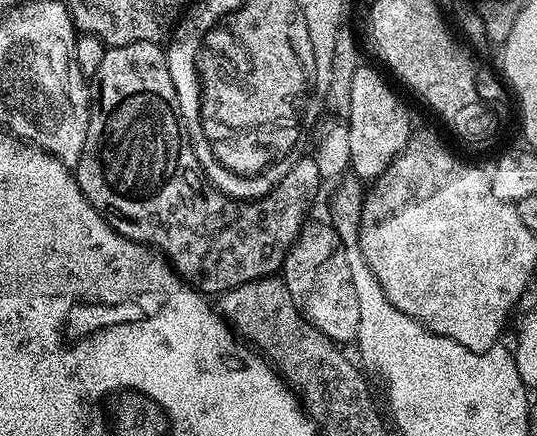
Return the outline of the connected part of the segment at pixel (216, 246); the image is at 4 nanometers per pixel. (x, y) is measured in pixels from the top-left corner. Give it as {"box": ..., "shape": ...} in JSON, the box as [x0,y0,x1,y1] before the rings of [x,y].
{"box":[76,42,322,296],"shape":[[[156,42],[112,46],[100,60],[100,68],[92,75],[88,140],[84,140],[76,177],[80,192],[117,234],[153,248],[174,267],[183,282],[207,296],[218,296],[240,284],[277,275],[286,251],[307,225],[306,213],[314,197],[322,190],[320,170],[310,156],[287,169],[281,183],[257,200],[235,200],[211,186],[186,137],[165,49]]]}

